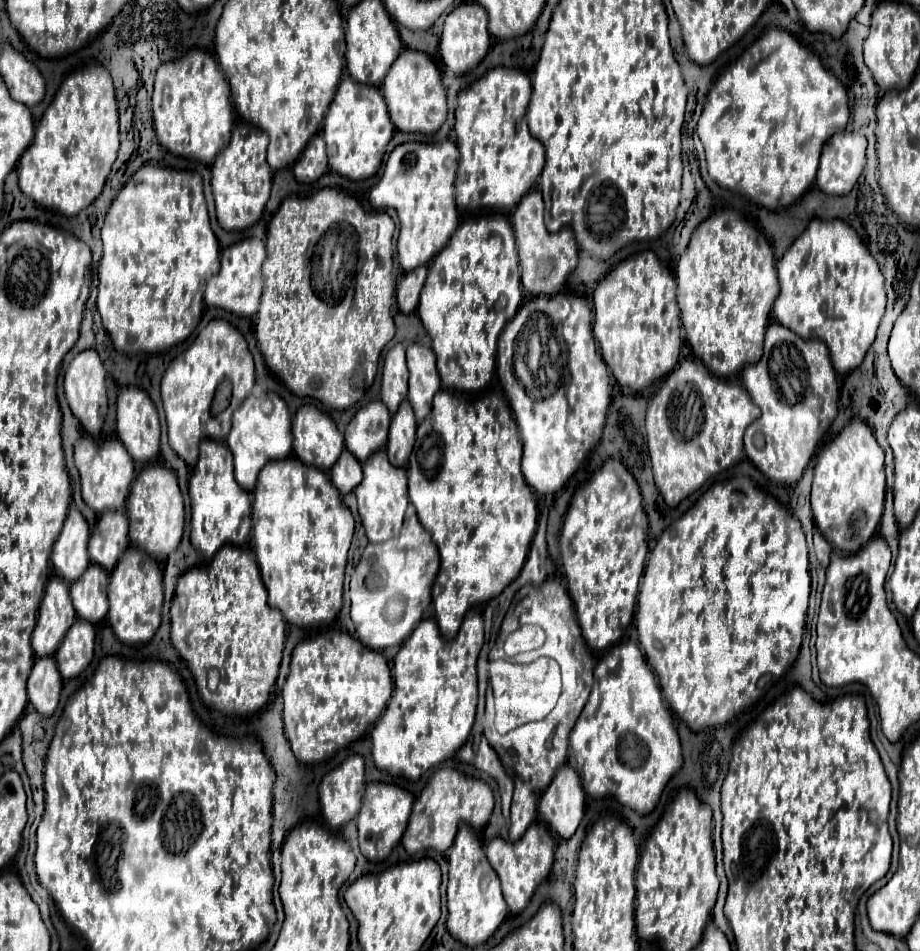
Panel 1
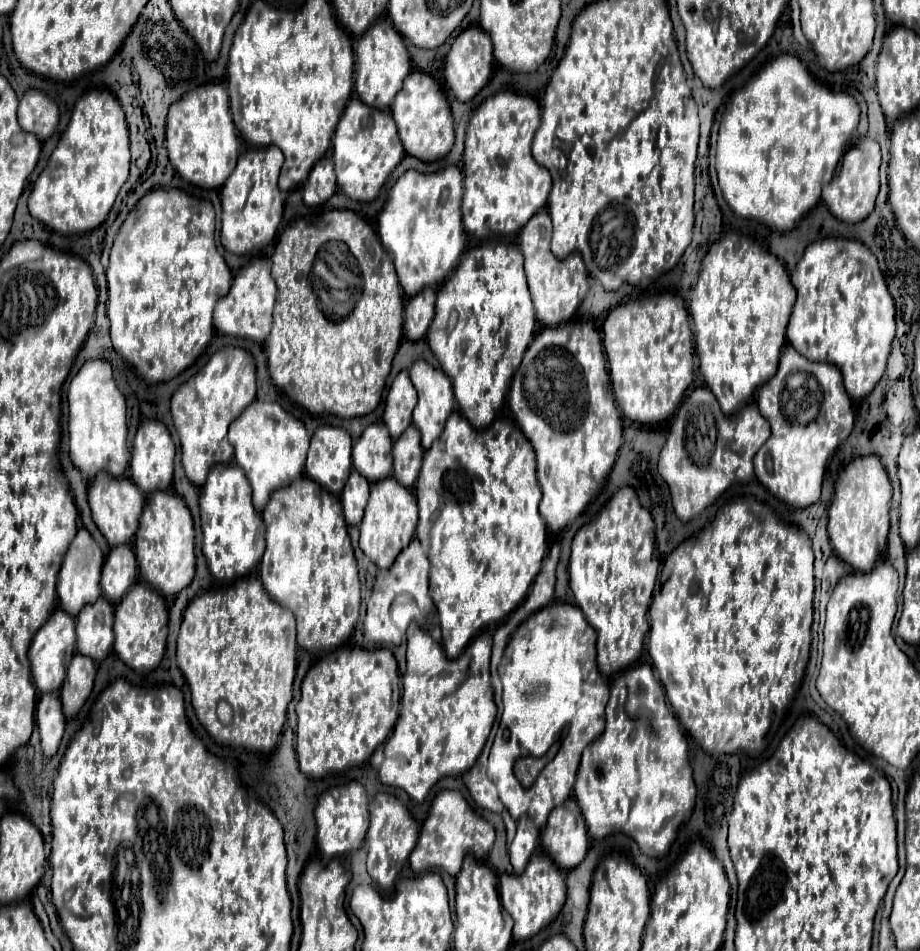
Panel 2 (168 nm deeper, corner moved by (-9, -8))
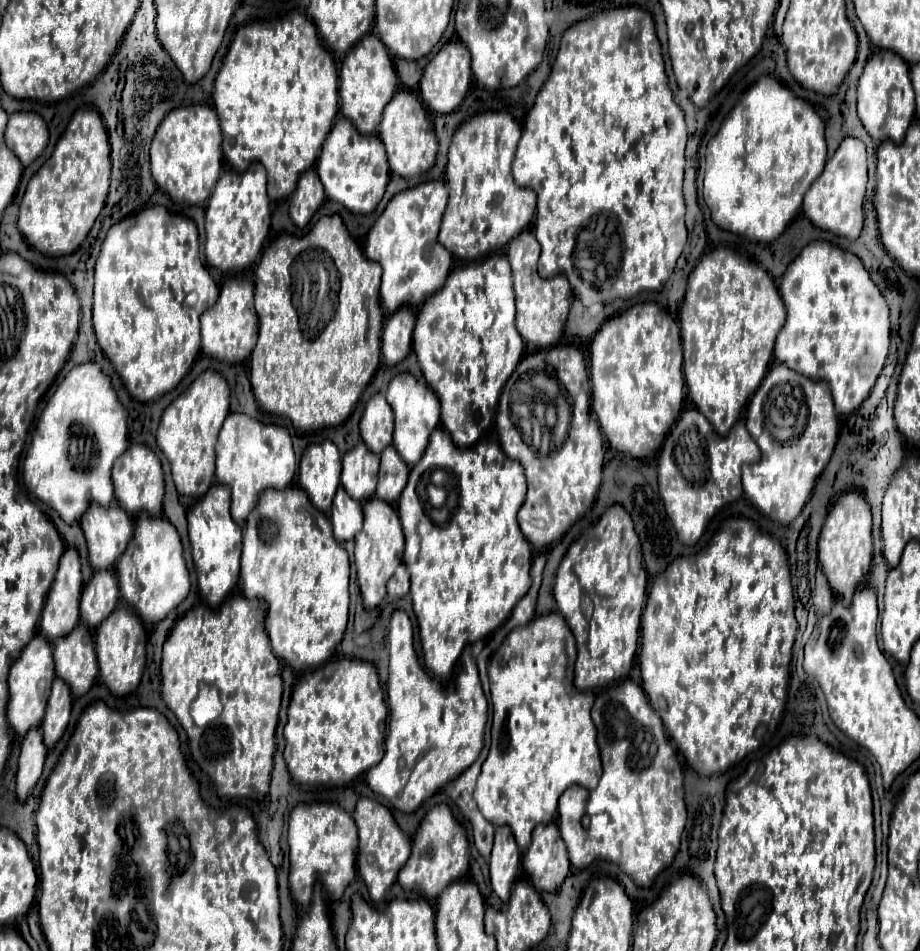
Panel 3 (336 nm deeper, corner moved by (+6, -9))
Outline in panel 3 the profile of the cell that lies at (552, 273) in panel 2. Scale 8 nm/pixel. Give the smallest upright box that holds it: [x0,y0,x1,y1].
[508,230,572,348]

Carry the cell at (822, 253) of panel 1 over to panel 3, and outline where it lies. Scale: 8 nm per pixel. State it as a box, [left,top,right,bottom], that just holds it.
[774,242,890,416]

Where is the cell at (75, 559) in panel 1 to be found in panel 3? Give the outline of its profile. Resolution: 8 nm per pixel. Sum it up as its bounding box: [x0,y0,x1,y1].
[40,546,82,642]

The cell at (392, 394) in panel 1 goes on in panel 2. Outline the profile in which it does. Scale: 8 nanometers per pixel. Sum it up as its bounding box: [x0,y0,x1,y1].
[383,371,417,441]

